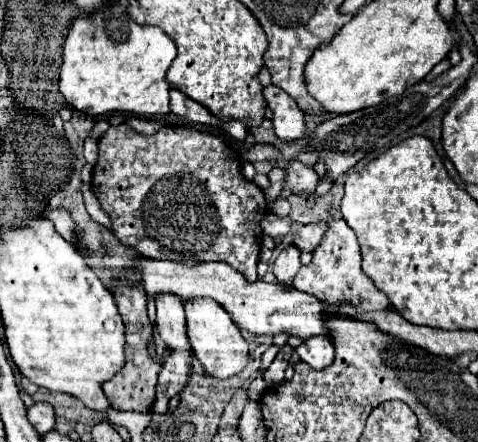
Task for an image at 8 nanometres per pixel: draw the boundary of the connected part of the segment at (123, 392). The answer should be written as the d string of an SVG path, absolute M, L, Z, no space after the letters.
M127 285L127 287L117 287L113 291L119 313L125 321L125 355L127 355L127 363L125 367L109 381L103 383L103 391L109 399L111 409L115 411L135 411L135 413L149 413L155 401L155 383L157 383L157 373L161 369L161 361L155 361L149 357L147 353L147 341L153 335L151 329L151 321L147 317L147 297L141 285Z

